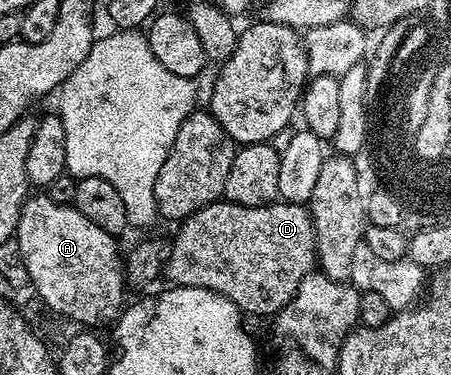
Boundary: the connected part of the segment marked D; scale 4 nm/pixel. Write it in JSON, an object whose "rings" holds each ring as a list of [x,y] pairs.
{"rings":[[[213,201],[207,207],[203,207],[199,211],[195,211],[191,216],[184,218],[176,226],[177,234],[172,234],[171,240],[171,257],[167,259],[163,273],[167,278],[170,277],[172,284],[177,287],[187,289],[206,289],[212,293],[218,293],[220,297],[226,297],[231,303],[235,303],[235,307],[241,310],[242,314],[249,315],[254,313],[257,317],[265,317],[275,315],[292,299],[295,291],[299,291],[299,283],[303,283],[303,279],[314,272],[315,266],[318,264],[316,231],[313,229],[313,221],[310,210],[305,205],[289,205],[284,203],[274,203],[271,205],[240,205],[234,201]]]}

